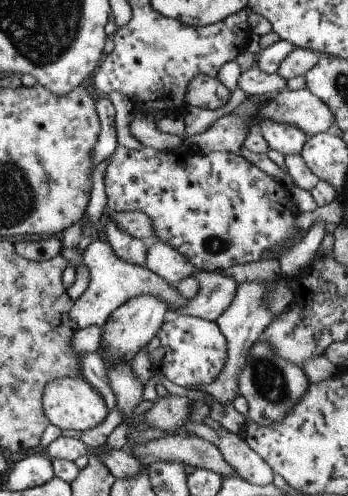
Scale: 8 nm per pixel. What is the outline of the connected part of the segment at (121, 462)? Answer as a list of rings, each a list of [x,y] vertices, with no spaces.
[[[105,443],[99,448],[89,448],[89,454],[91,452],[95,452],[99,456],[99,460],[109,468],[109,472],[115,476],[115,479],[133,478],[139,472],[143,472],[142,463],[128,453],[126,448],[111,450]]]

